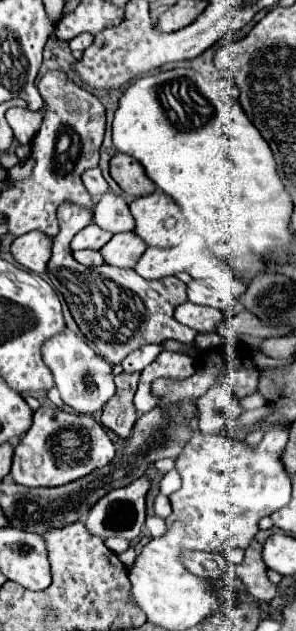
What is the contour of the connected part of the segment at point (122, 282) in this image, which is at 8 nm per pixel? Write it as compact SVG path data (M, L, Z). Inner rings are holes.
M64 201L58 209L60 233L54 237L52 259L48 263L48 279L54 289L64 297L78 329L84 337L112 363L122 363L124 357L146 345L146 343L162 343L168 339L180 343L194 343L196 331L180 325L174 319L174 309L182 305L186 297L186 285L178 277L164 277L156 281L142 279L134 269L104 267L86 269L72 257L70 241L72 237L92 223L92 209L84 209L82 205Z

